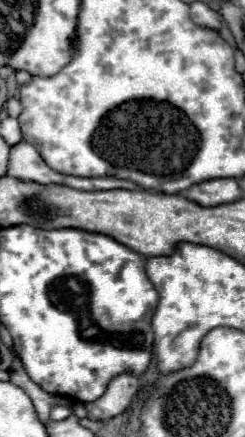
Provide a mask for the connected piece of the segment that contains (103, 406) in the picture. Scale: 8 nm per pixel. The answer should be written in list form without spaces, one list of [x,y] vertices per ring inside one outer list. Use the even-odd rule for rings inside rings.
[[[124,372],[124,374],[116,376],[108,384],[108,390],[98,400],[84,402],[88,418],[90,420],[108,420],[108,418],[122,414],[130,406],[136,390],[138,390],[138,376],[136,374]]]

